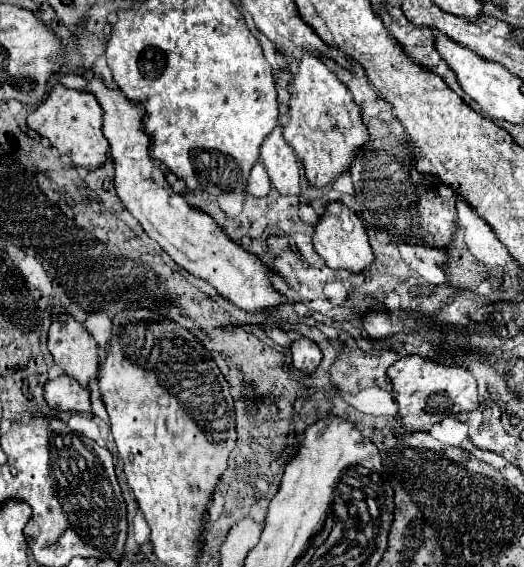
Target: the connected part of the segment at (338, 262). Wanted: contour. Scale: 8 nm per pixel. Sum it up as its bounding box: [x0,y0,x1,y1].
[313,202,375,274]

